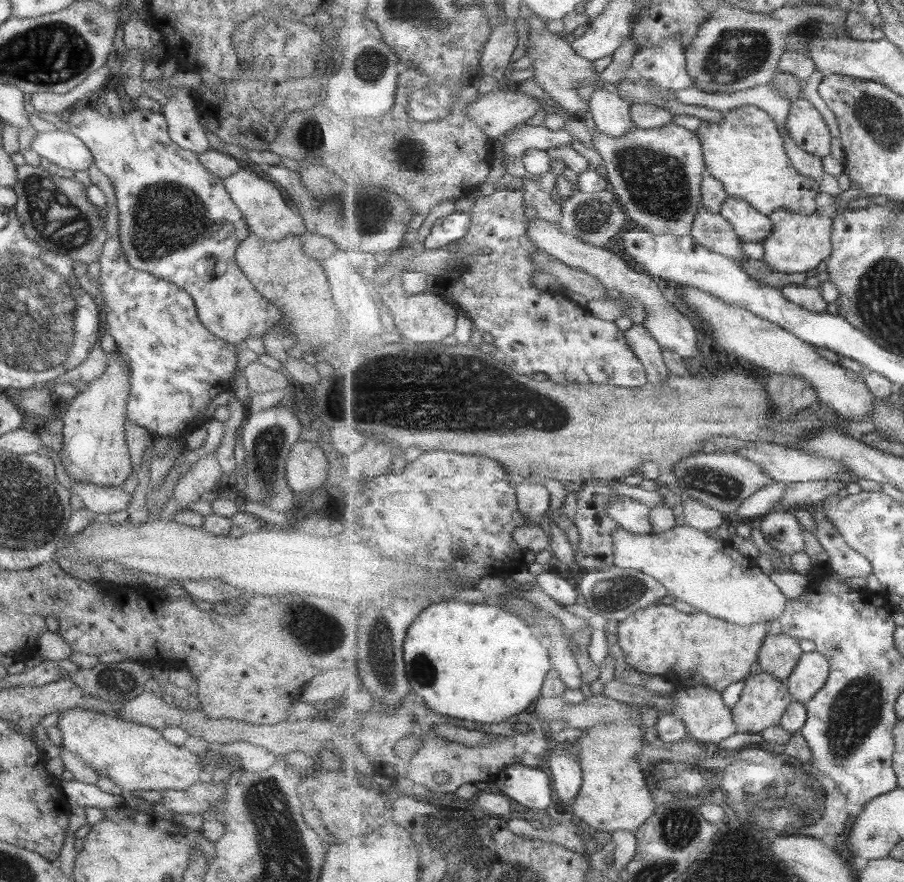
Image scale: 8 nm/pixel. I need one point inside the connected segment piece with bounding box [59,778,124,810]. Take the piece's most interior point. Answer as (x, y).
(77, 793)

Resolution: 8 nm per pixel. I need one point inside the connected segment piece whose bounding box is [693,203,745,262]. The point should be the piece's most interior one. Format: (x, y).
(714, 231)

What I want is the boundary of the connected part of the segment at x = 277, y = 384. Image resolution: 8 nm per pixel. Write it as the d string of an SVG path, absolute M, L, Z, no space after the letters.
M253 361L244 369L250 392L270 392L286 387L291 381L283 370L272 369L260 361Z

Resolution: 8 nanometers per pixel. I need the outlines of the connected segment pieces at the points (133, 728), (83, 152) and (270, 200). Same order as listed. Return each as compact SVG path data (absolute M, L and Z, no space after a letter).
M70 708L58 716L55 725L63 738L60 746L82 757L99 776L107 776L123 790L186 790L203 783L200 776L207 767L200 763L198 754L167 742L158 729L84 708Z
M63 128L38 132L32 139L30 149L54 164L68 169L90 170L94 165L92 151L78 136Z
M241 168L239 172L227 177L223 182L231 200L242 212L248 224L249 233L254 233L255 236L269 242L276 242L286 236L302 233L301 219L284 204L284 191L272 181L260 178L254 172Z

